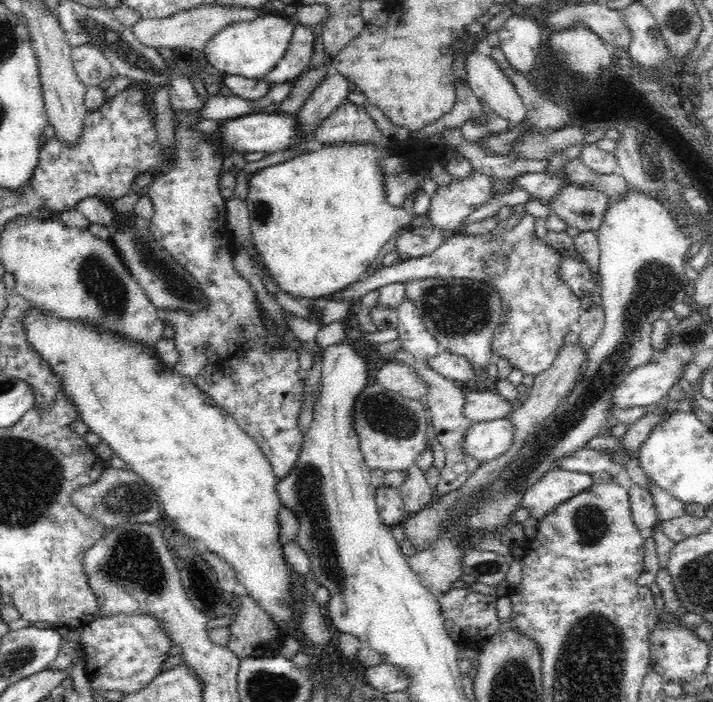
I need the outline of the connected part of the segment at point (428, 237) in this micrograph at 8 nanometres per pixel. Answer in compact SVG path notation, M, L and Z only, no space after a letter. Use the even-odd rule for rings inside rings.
M434 228L402 229L394 246L404 258L420 258L432 254L433 250L445 242L447 235Z

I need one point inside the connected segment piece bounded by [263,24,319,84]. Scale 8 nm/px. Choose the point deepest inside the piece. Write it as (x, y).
(295, 60)

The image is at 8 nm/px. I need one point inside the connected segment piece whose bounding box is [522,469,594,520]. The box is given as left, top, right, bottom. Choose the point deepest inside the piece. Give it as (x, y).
(557, 487)

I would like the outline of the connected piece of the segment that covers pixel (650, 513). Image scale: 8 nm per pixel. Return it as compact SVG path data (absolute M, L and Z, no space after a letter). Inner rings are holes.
M633 485L628 492L636 528L639 528L644 534L650 533L659 523L658 512L650 490Z

